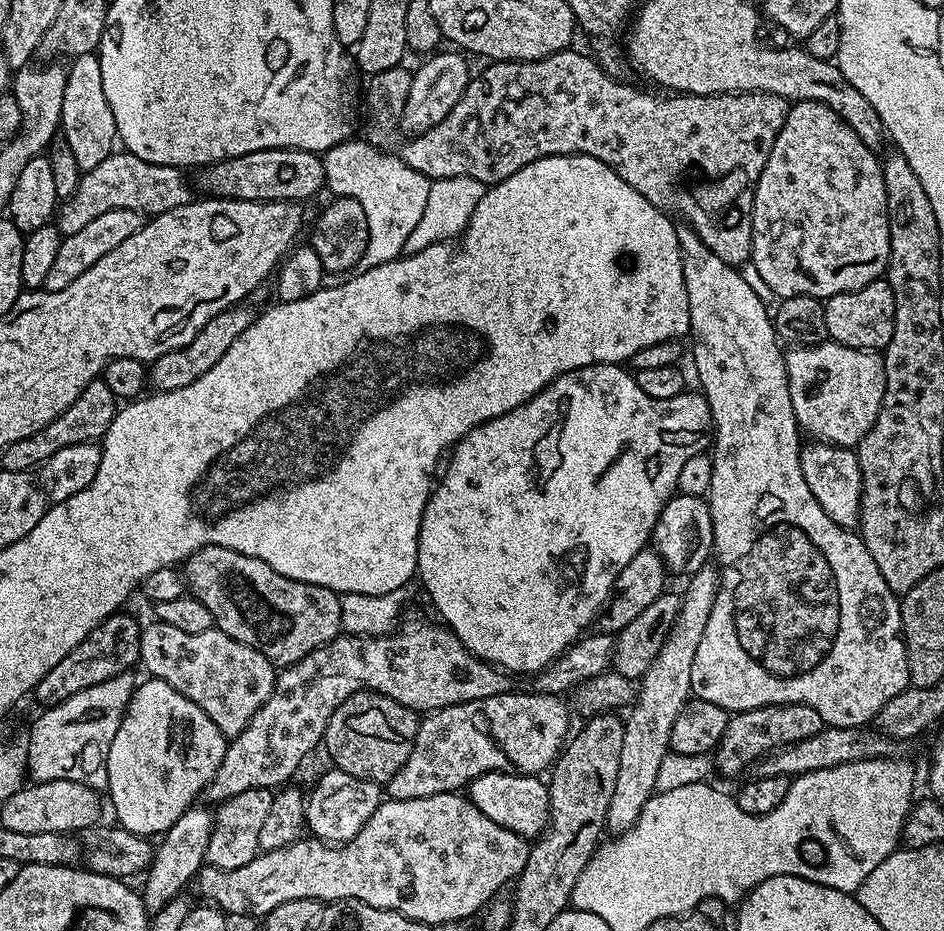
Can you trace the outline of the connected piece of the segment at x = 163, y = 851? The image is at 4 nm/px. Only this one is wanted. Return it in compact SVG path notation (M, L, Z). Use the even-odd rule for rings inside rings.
M193 806L185 810L182 818L170 826L170 830L159 837L155 845L156 854L152 859L152 865L143 877L142 899L144 909L149 914L162 910L162 906L169 904L171 900L177 899L184 887L195 881L197 872L205 867L206 846L210 846L210 834L212 833L212 822L214 812L208 806Z

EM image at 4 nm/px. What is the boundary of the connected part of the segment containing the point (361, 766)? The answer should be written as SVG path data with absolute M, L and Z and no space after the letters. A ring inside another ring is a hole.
M367 690L355 692L342 702L342 706L338 706L338 710L334 710L334 714L330 714L322 748L328 751L331 763L346 770L346 774L384 786L391 776L402 770L406 758L410 758L420 722L421 717L417 713L394 702L394 698Z

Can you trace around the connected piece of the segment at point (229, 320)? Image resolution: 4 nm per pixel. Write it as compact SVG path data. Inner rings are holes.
M233 306L218 313L210 318L210 322L206 322L206 326L202 326L202 330L198 330L198 334L194 334L186 346L170 350L151 361L148 384L154 386L156 392L169 392L182 390L182 386L190 386L190 382L198 382L198 378L202 378L202 374L206 374L206 370L210 370L210 366L214 366L214 362L218 362L218 358L222 358L222 354L226 354L226 350L230 350L237 338L252 325L254 312L244 307L248 306Z

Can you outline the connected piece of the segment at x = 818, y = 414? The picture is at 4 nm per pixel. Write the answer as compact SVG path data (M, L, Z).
M835 342L811 346L792 346L784 352L784 365L790 386L790 402L794 406L796 422L801 433L808 432L813 441L834 444L838 448L855 449L860 439L867 434L870 426L880 413L886 390L884 357L879 351L866 348L851 348Z

